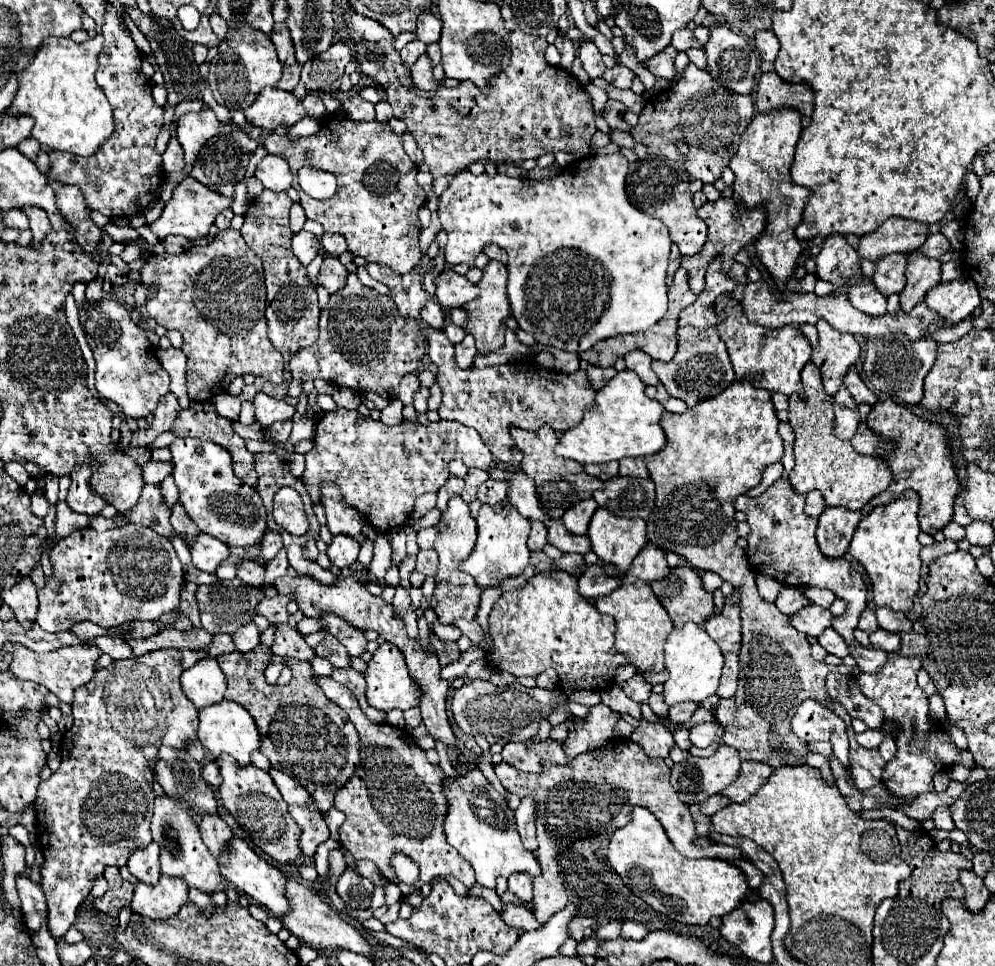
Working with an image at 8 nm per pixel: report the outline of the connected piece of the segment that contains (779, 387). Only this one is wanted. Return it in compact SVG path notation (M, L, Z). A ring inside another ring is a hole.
M737 304L731 308L729 316L721 324L717 324L717 330L721 340L727 344L727 352L737 378L749 378L755 388L781 392L787 396L803 390L799 374L811 358L811 344L809 340L805 340L805 336L801 336L801 330L797 326L785 326L779 330L765 328L761 324L749 322L741 304Z

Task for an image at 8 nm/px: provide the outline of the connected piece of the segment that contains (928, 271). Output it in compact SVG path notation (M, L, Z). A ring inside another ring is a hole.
M921 250L907 254L907 286L901 292L901 308L909 312L917 302L921 302L933 286L941 282L941 262L929 258Z

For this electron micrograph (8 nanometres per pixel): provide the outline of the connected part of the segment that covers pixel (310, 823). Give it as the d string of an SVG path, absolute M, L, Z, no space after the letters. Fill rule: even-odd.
M289 806L291 818L299 824L301 836L299 836L299 848L305 858L313 858L315 848L329 838L327 824L323 820L323 812L311 812L309 808Z

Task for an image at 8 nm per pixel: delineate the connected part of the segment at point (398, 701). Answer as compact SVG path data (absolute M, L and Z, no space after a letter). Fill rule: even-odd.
M383 642L377 648L377 652L373 654L369 668L365 670L363 676L367 680L367 702L377 710L383 710L383 712L389 712L393 708L409 710L409 708L415 708L421 704L421 690L407 670L403 652L389 642Z

